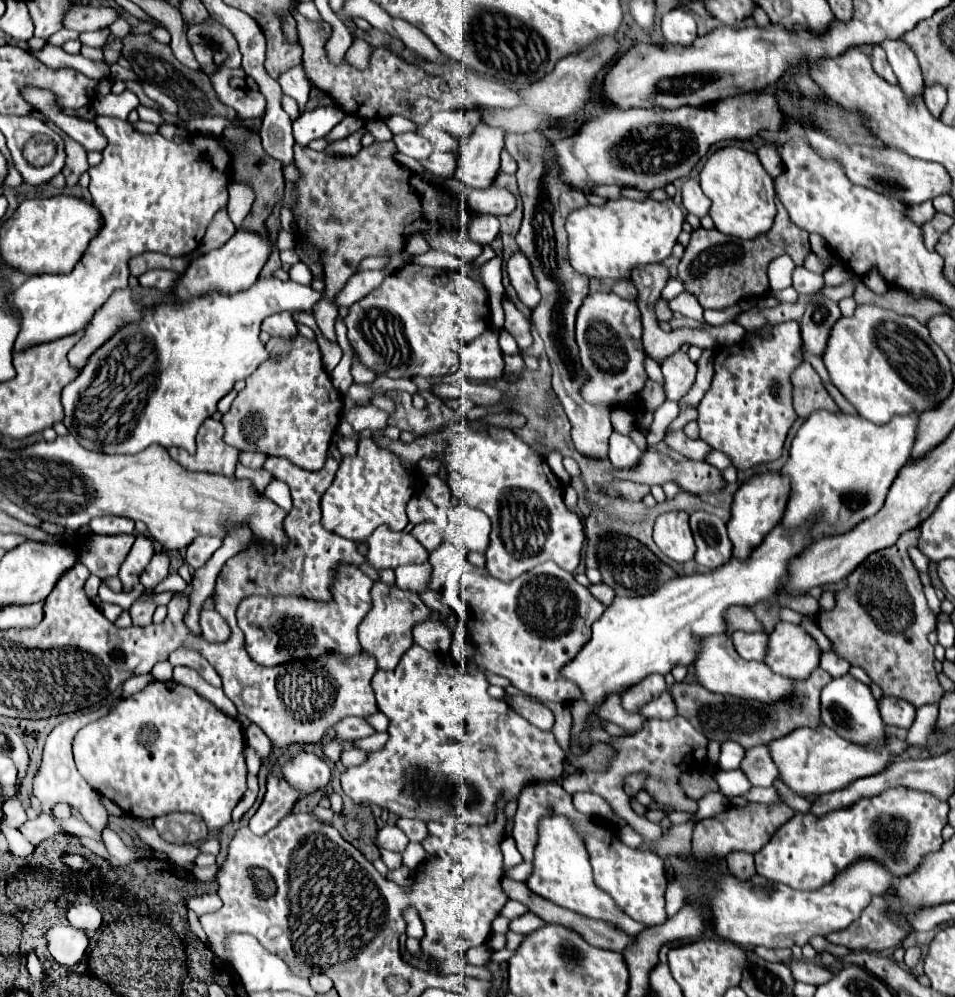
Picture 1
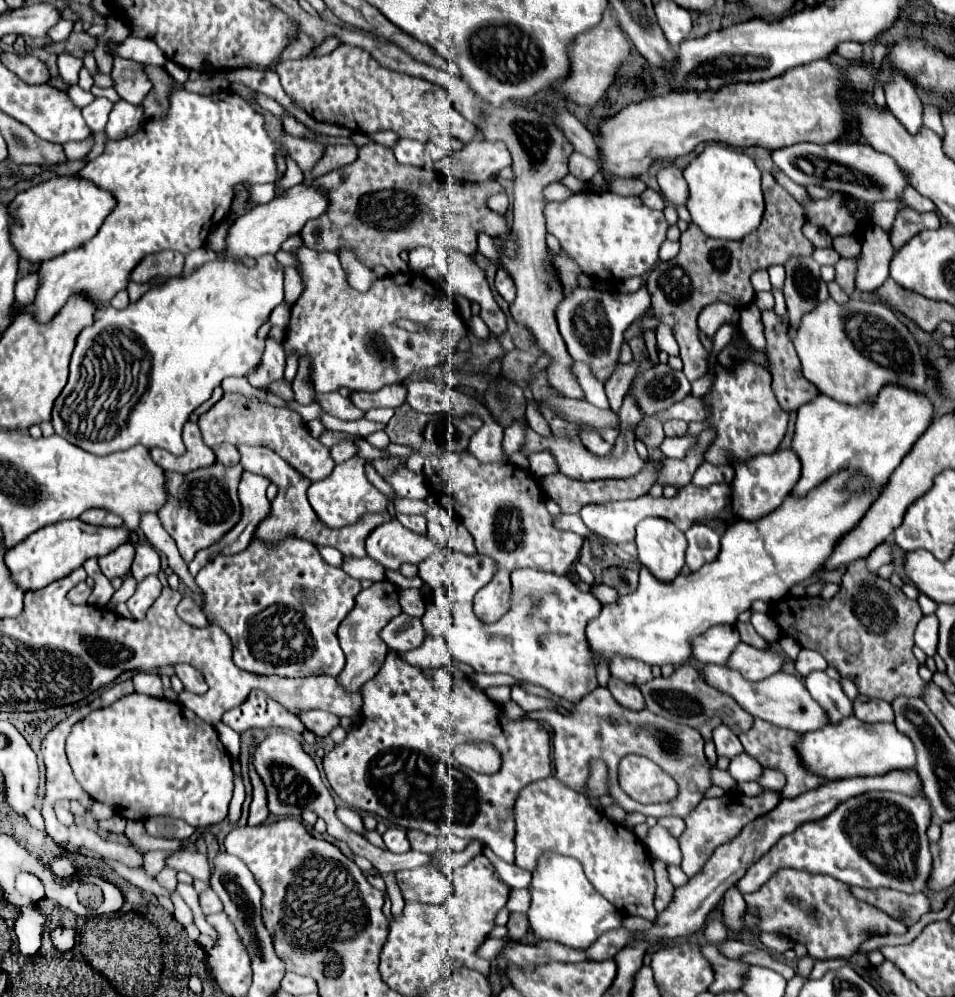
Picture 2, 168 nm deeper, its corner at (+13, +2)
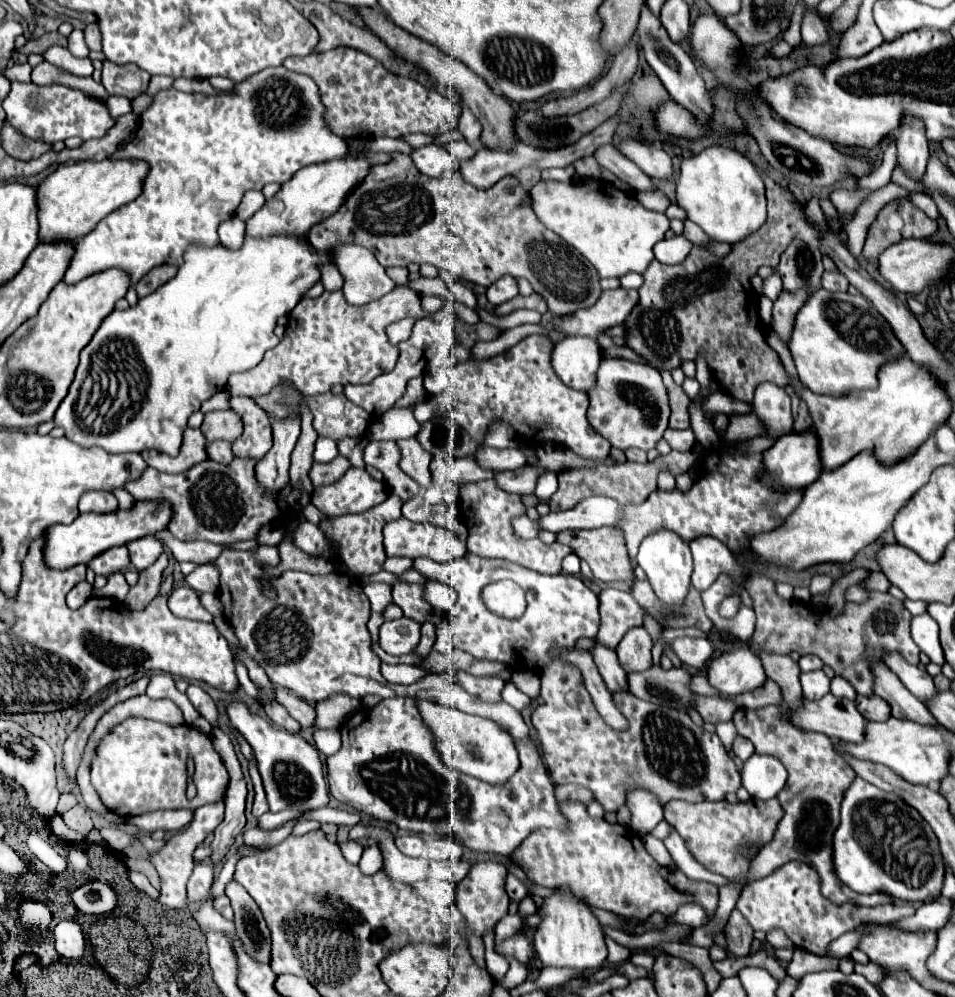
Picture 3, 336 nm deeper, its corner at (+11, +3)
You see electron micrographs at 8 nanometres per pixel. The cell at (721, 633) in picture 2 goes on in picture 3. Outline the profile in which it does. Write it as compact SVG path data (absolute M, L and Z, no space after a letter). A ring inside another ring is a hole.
M676 638L672 644L674 654L690 668L704 668L712 656L712 644L706 638Z

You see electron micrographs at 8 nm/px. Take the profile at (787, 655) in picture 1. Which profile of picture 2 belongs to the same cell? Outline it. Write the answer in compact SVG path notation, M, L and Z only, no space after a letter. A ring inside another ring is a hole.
M740 643L726 665L740 671L744 677L748 677L748 681L760 681L772 673L782 671L784 653L776 643L770 643L766 649Z

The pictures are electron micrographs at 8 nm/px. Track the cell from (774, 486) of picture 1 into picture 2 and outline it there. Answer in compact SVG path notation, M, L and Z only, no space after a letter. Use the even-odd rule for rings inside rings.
M784 449L736 463L734 471L736 475L732 481L732 511L738 519L756 521L782 505L784 497L792 491L792 485L800 479L800 461L796 453Z

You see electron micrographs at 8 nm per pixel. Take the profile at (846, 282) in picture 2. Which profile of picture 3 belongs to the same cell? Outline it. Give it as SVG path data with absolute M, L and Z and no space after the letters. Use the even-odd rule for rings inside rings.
M894 200L882 206L876 220L868 228L868 238L862 254L866 258L878 258L888 246L904 240L916 238L926 240L938 230L938 224L930 220L918 206L910 200Z

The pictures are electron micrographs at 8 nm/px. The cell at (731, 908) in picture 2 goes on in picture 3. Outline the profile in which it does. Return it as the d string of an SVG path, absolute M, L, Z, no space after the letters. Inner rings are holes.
M738 910L732 912L732 916L730 916L730 920L724 928L724 934L726 934L726 940L728 940L730 952L734 952L736 956L748 956L750 954L754 930L750 928L748 920Z

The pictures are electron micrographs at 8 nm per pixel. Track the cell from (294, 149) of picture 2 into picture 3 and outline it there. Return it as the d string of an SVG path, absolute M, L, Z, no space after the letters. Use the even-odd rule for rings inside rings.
M284 66L264 68L264 70L256 72L254 76L246 78L244 86L238 84L234 88L234 92L228 92L228 94L212 94L210 96L210 94L186 94L186 92L178 92L178 90L162 90L162 92L154 94L150 106L140 116L140 128L138 128L136 138L130 144L126 144L126 148L120 148L114 156L110 156L110 158L142 158L142 160L146 160L150 164L150 172L148 172L148 176L144 180L142 194L134 202L130 202L130 204L110 212L90 234L86 234L84 238L80 238L74 244L76 246L76 254L74 254L72 262L70 262L70 268L66 270L64 282L74 284L74 282L78 282L78 280L82 280L82 278L86 278L86 276L90 276L94 272L102 272L106 268L118 268L120 266L122 270L126 270L130 274L132 284L136 284L142 276L146 276L156 266L162 266L162 264L180 266L182 264L182 254L186 252L190 240L198 242L198 244L216 244L218 242L218 232L216 232L218 224L234 215L236 206L240 204L244 192L248 192L248 190L262 190L262 186L270 184L270 182L284 184L286 180L290 180L294 176L296 170L300 170L304 166L310 166L310 164L316 164L316 162L326 162L326 160L342 158L348 152L346 140L342 136L336 136L330 128L326 128L328 124L324 122L324 112L326 112L326 108L324 108L324 104L320 100L320 90L318 90L316 82L310 76L306 76L306 74L292 72L292 70L284 68Z

